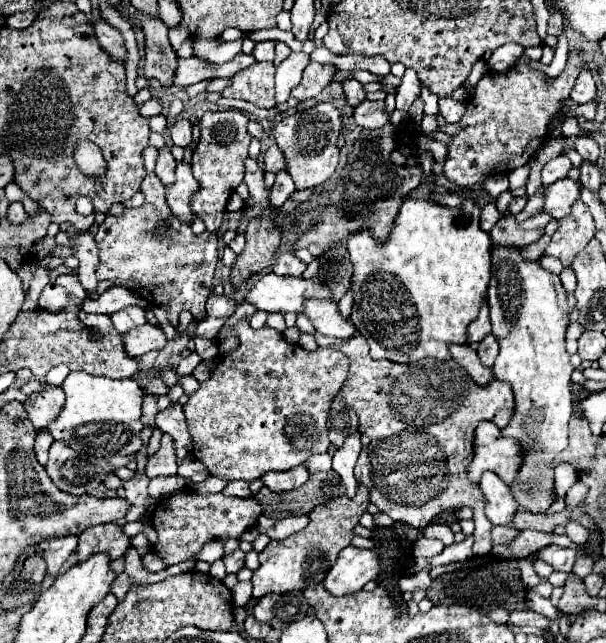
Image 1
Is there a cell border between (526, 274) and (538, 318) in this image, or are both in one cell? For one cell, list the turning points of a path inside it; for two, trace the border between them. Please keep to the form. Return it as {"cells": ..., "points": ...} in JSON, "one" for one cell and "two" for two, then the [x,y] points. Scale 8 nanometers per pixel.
{"cells":"one","points":[[537,293]]}

